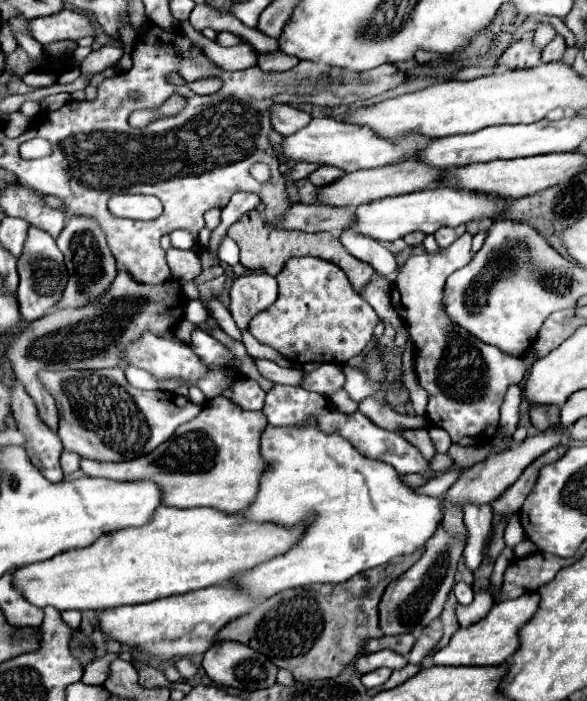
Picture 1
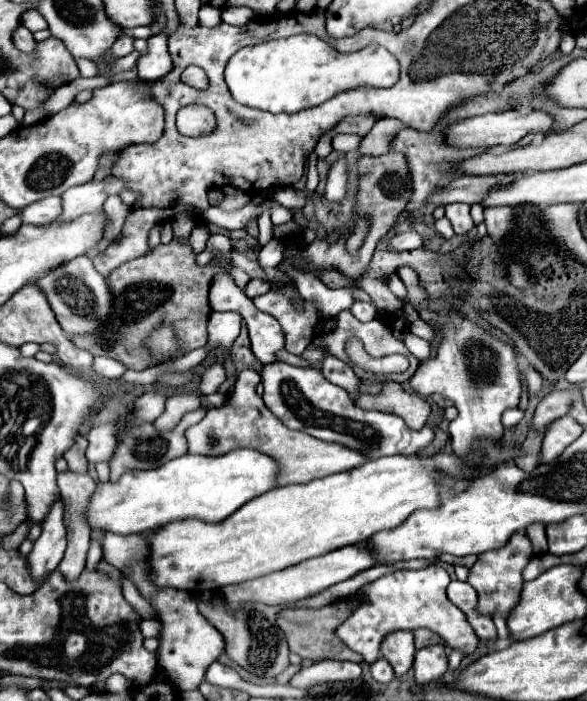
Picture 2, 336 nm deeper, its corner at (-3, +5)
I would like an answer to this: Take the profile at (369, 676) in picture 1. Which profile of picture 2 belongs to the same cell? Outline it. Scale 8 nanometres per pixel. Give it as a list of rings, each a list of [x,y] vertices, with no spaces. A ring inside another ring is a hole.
[[[379,659],[379,661],[375,661],[375,663],[371,665],[371,675],[373,675],[373,679],[379,681],[379,683],[389,683],[389,681],[395,677],[393,669],[389,667],[389,663],[387,663],[385,659]]]

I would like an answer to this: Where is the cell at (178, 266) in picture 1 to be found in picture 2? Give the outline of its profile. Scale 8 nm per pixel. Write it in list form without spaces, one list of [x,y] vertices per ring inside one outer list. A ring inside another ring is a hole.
[[[197,225],[189,237],[189,243],[191,243],[191,249],[195,253],[201,253],[207,245],[207,239],[209,239],[209,227],[207,225]]]

